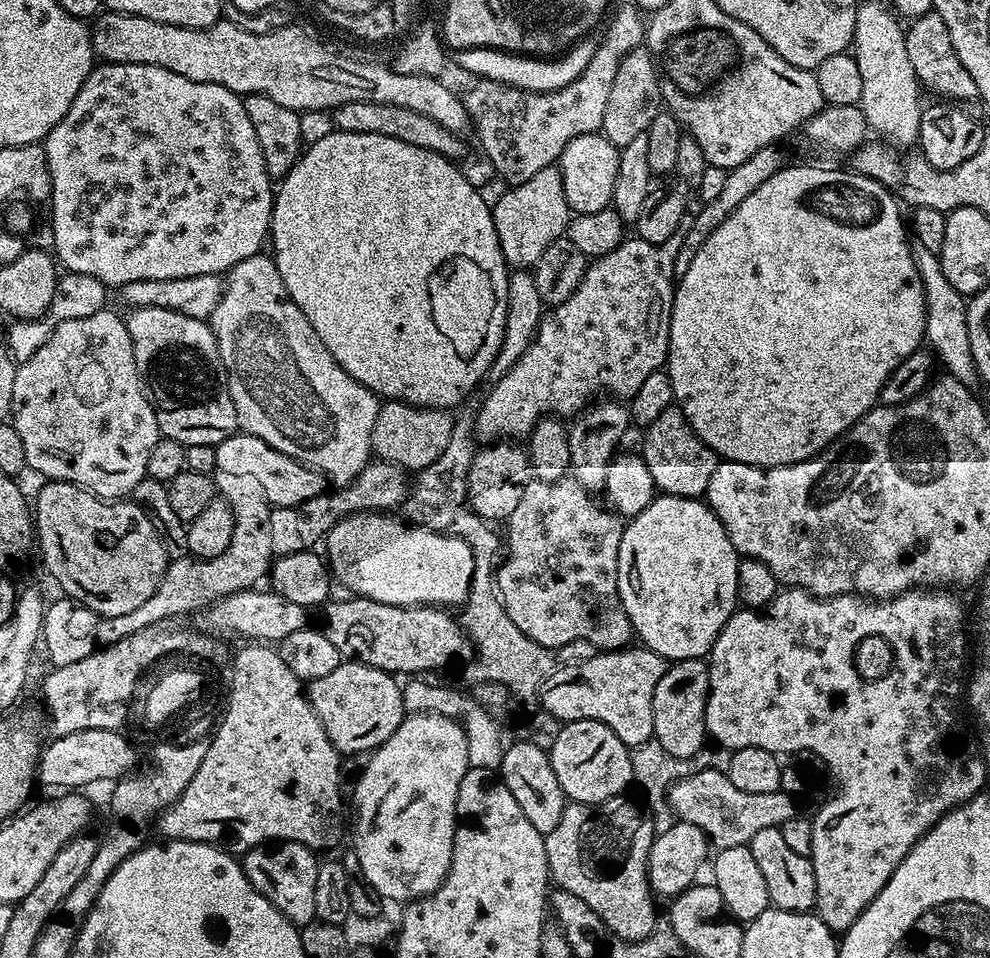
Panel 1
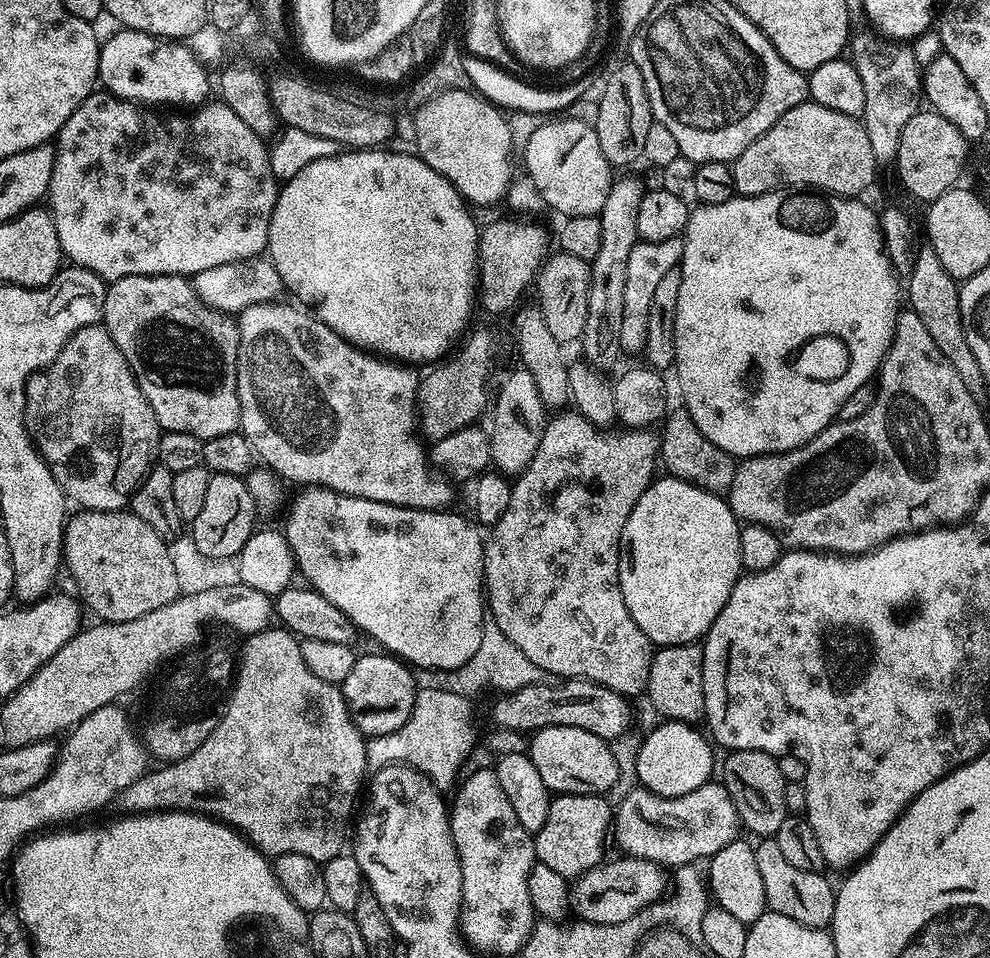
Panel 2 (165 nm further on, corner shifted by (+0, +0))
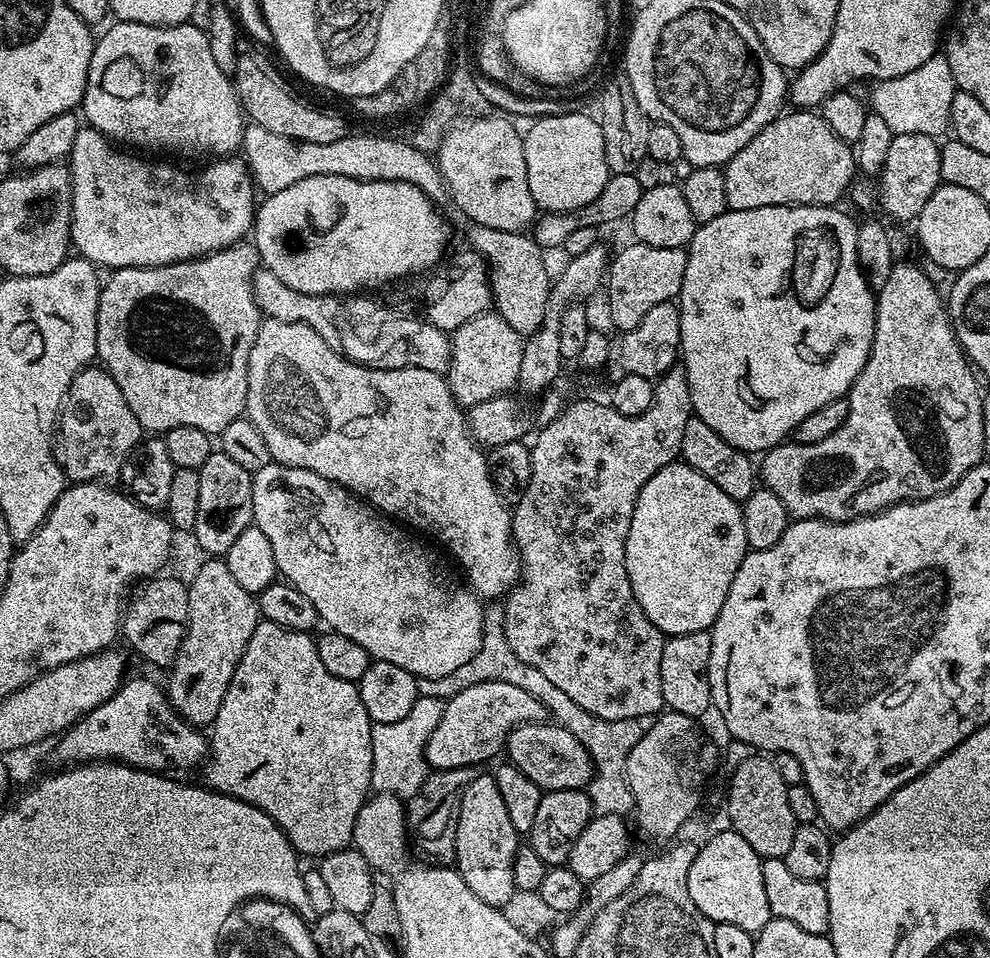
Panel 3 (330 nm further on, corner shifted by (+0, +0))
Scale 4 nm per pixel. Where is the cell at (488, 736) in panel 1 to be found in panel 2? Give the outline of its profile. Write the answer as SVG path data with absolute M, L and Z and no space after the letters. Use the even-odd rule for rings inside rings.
M419 687L414 708L406 722L390 734L373 736L365 741L367 773L375 774L378 769L388 764L410 764L430 777L440 791L453 791L463 765L478 744L471 704L473 703L469 697L454 694L453 691Z

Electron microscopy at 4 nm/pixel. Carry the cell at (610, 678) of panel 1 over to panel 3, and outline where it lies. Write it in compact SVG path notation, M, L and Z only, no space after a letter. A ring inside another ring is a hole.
M495 680L494 682L478 682L474 686L466 686L466 690L458 690L458 694L447 697L443 705L441 720L434 727L433 733L426 742L425 762L429 769L441 772L442 770L454 770L458 766L484 766L491 756L501 755L505 747L508 735L518 726L523 724L539 724L549 719L547 708L538 702L532 694L526 694L526 690L519 686L510 686L510 682Z

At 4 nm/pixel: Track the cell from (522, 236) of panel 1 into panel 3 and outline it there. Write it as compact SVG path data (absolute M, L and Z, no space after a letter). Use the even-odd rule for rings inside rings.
M470 246L465 247L465 252L454 252L427 273L428 281L424 284L423 315L429 323L447 334L455 332L458 326L462 326L462 322L481 316L493 307L492 288L488 284L488 265L485 264L484 257Z

